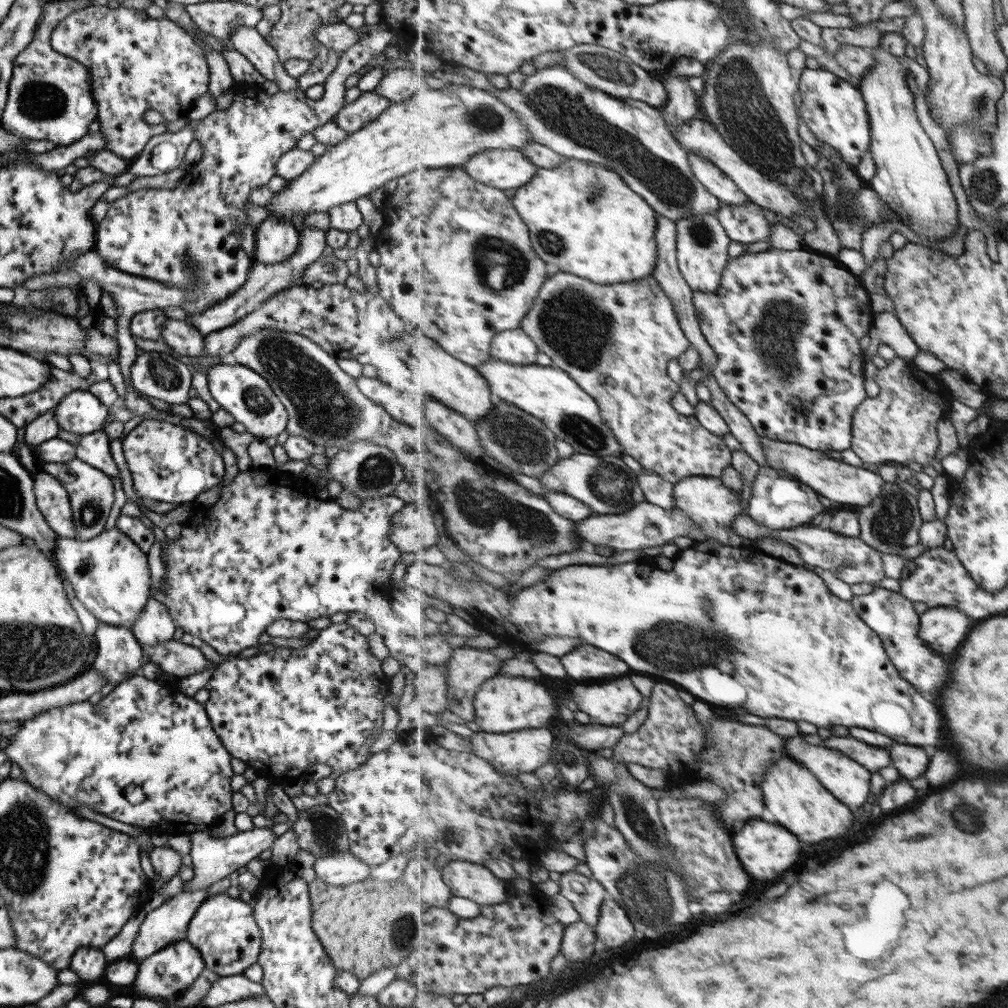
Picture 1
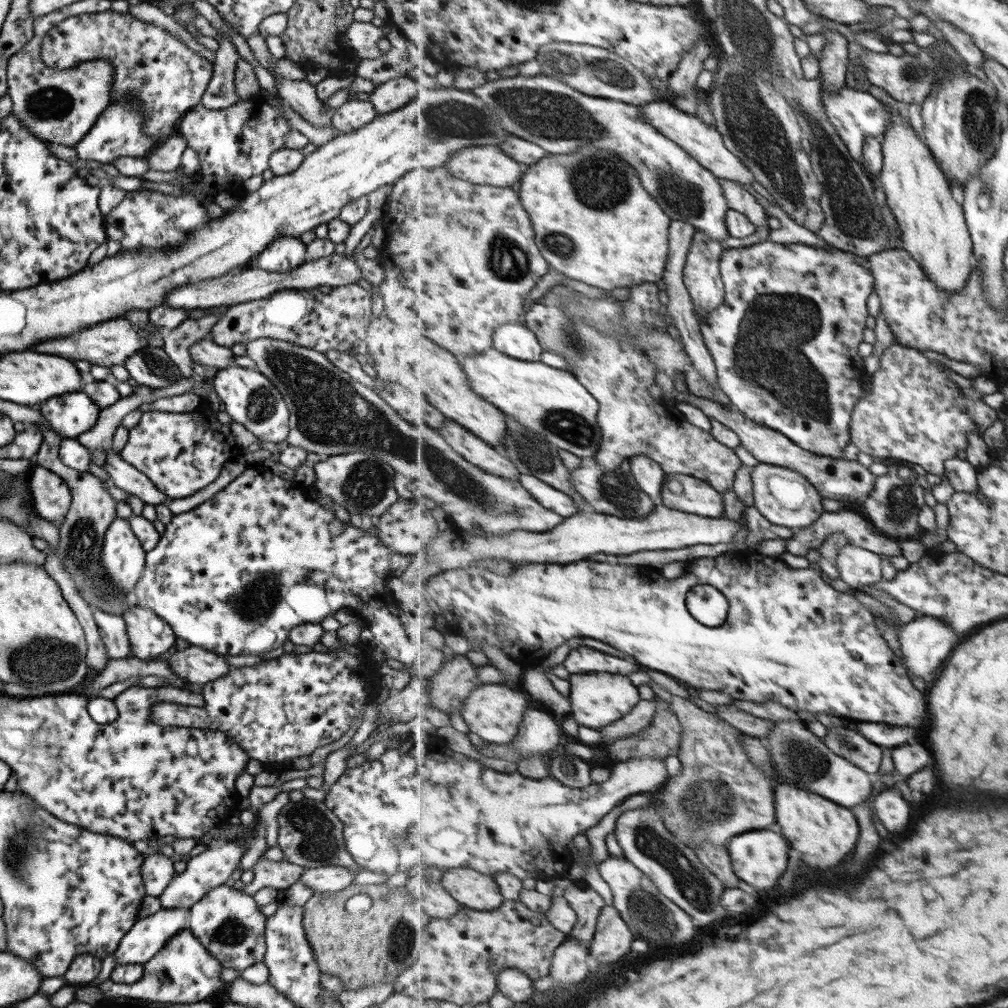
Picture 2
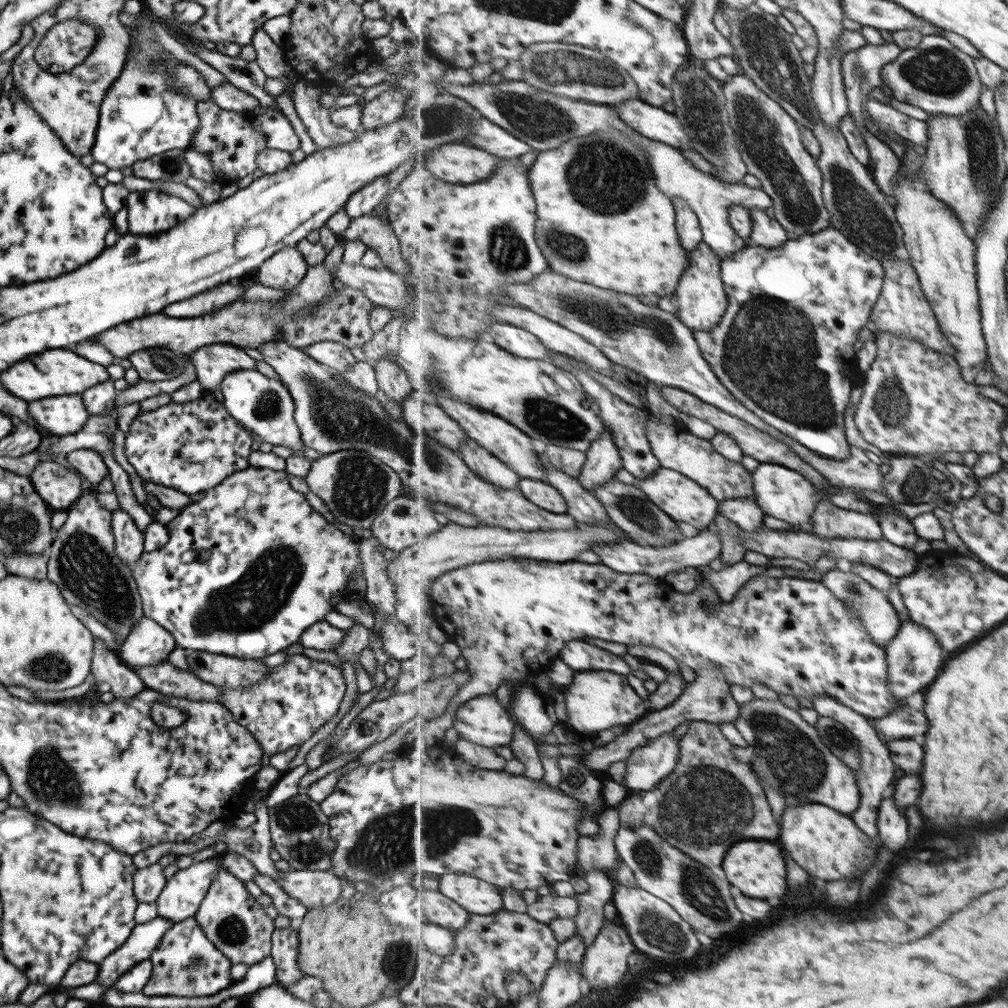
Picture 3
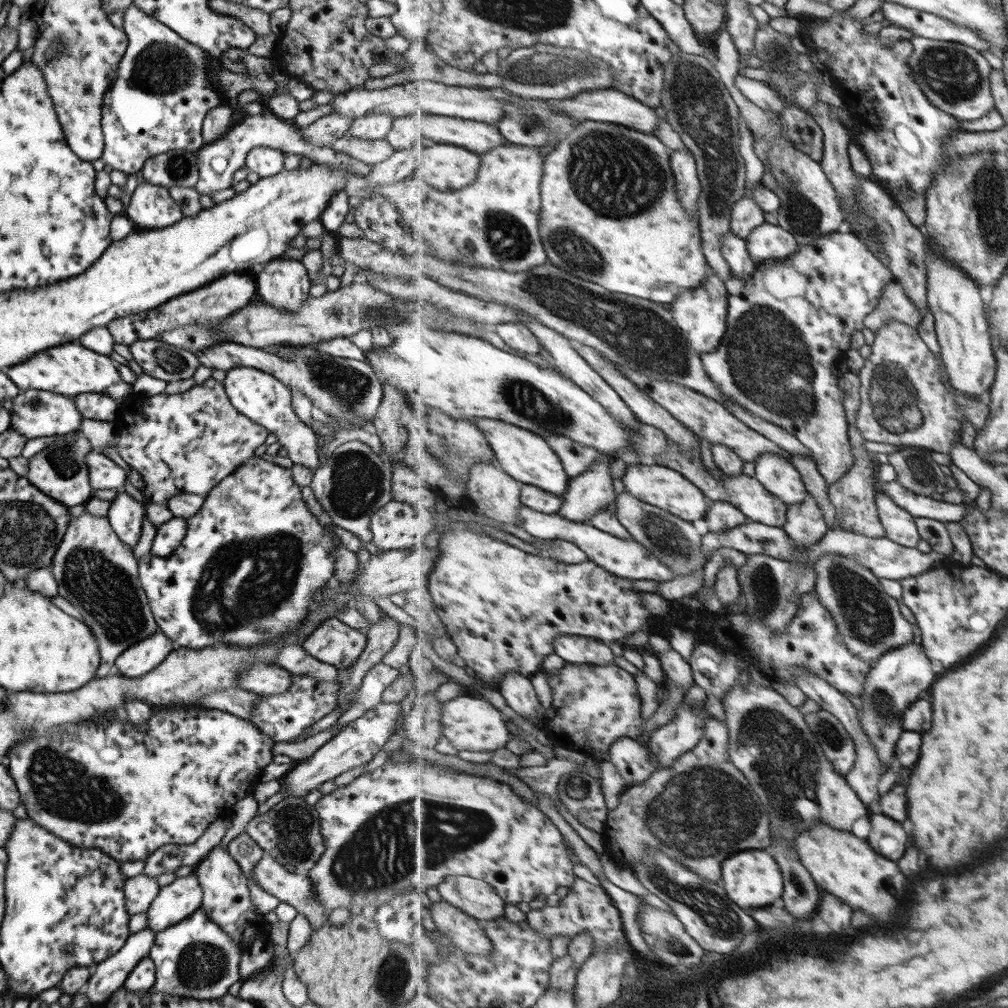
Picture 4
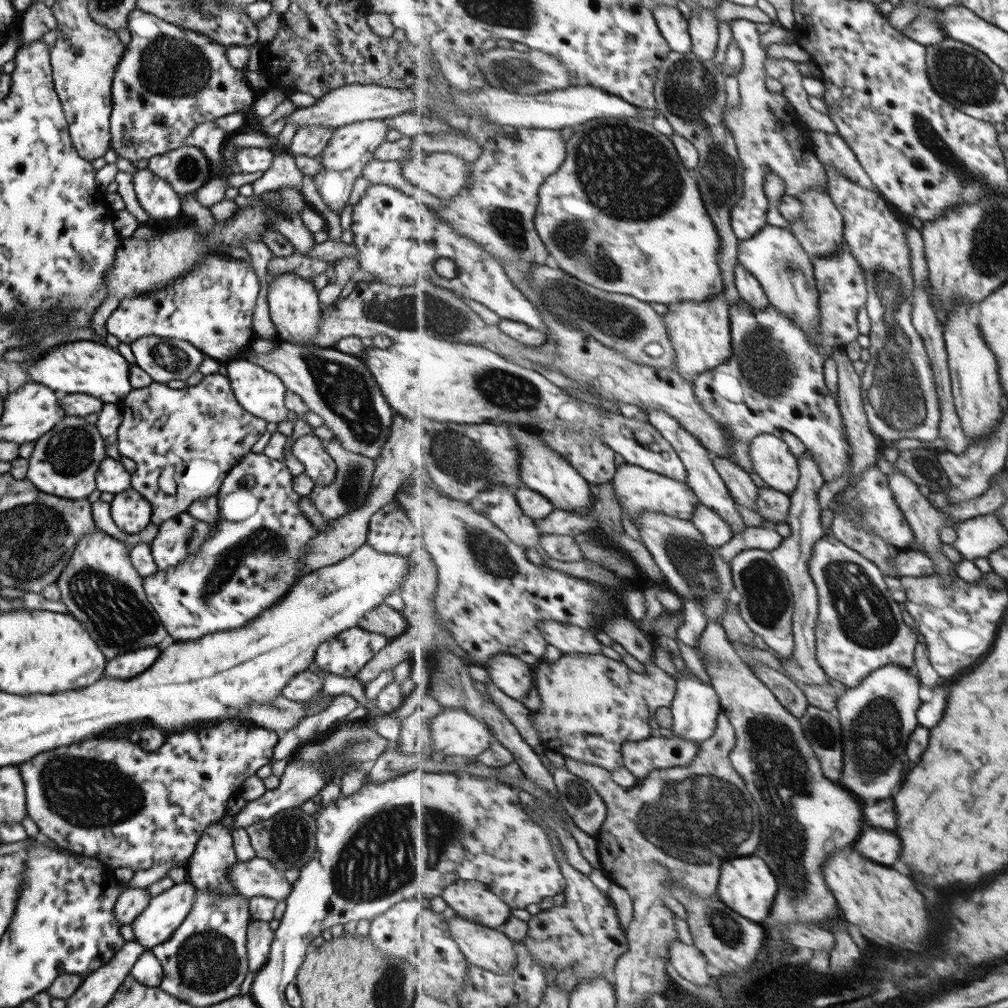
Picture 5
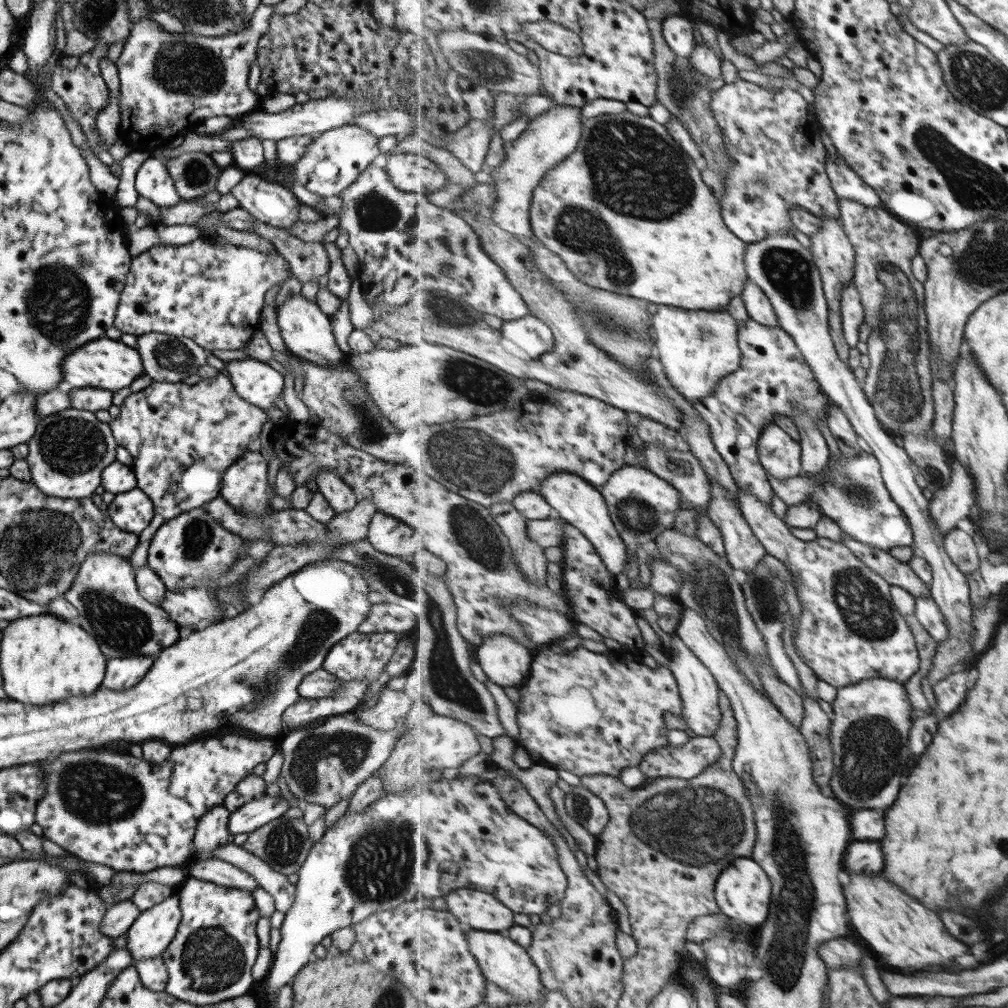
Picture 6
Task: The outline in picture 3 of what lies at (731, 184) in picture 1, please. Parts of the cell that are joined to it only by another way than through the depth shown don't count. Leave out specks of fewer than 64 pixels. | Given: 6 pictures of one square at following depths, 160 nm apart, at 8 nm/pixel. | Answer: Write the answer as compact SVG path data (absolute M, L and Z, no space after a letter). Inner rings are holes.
M760 208L749 209L751 209L754 222L754 233L749 238L750 246L773 249L783 247L791 239L776 218L769 218Z

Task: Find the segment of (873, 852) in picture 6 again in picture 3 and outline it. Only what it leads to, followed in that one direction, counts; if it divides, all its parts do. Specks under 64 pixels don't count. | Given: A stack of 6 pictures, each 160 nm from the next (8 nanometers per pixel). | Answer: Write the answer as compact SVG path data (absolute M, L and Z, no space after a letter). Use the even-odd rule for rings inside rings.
M893 798L885 800L881 804L881 812L879 812L879 838L893 852L899 852L909 842L909 822L897 810Z

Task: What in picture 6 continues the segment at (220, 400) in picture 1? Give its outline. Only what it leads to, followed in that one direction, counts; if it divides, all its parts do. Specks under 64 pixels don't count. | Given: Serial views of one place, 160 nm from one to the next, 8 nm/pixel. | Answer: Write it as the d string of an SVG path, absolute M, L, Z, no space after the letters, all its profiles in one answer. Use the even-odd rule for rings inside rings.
M255 359L231 360L224 363L224 368L239 398L263 412L275 408L273 402L283 388L279 372ZM320 470L315 475L316 492L323 496L335 513L346 512L355 507L357 496L336 474L330 470Z

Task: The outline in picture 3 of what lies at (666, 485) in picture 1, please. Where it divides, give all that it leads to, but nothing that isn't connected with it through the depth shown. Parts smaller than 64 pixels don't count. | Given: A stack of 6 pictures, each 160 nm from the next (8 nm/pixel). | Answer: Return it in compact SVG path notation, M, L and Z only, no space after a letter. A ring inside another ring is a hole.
M573 368L571 371L582 382L584 389L595 399L595 402L599 403L602 410L602 419L612 430L615 444L619 447L622 454L624 468L639 480L656 473L662 467L662 464L652 451L646 431L649 411L621 400L617 394L613 394L611 390L607 390L605 386L601 386L601 382L597 382L589 372L577 370L577 368Z

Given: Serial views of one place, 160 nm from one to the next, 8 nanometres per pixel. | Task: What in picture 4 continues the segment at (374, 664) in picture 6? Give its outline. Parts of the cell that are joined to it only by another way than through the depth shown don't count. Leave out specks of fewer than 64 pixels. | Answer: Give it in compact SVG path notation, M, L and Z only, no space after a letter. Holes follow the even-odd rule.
M335 616L321 621L300 644L306 654L337 668L348 668L366 645L366 633L349 628Z

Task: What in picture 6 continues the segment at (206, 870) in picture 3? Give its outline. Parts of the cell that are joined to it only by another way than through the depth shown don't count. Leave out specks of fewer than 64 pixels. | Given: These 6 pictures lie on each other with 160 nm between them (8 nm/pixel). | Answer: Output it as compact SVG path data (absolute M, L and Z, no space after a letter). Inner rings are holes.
M175 891L165 897L159 904L140 912L125 932L125 947L133 962L144 958L160 957L174 937L176 926L180 921L179 901Z

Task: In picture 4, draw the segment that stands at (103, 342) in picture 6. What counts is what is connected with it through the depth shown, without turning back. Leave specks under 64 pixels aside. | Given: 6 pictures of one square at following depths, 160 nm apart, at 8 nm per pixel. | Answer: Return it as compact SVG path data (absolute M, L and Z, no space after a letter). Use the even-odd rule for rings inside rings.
M77 342L61 344L61 346L47 348L43 352L37 352L29 360L7 367L4 373L19 390L35 388L35 390L51 391L71 398L75 395L95 392L109 396L117 403L121 403L124 398L132 394L131 385L121 380L110 358L95 354L79 346Z

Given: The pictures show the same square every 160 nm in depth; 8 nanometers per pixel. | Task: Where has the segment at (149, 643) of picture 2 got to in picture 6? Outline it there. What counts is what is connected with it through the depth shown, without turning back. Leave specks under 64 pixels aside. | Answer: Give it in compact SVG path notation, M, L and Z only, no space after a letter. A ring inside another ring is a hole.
M151 656L107 659L100 687L109 690L123 690L135 686L149 670L152 660Z

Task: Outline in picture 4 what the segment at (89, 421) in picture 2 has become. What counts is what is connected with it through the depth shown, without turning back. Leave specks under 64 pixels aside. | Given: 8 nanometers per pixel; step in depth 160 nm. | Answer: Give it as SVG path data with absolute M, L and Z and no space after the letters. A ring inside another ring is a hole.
M25 390L12 399L9 429L27 439L64 435L77 430L82 416L76 411L71 397L44 390Z

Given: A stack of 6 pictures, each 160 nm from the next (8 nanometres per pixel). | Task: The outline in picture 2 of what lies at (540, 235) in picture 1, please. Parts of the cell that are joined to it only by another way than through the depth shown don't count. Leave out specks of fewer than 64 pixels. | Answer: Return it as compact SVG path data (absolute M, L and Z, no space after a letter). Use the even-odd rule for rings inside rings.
M585 145L571 154L550 153L527 168L520 184L521 198L535 222L539 248L553 268L573 280L587 282L604 291L614 288L631 290L644 283L659 283L664 279L667 262L670 261L670 227L674 220L663 206L659 206L658 198L643 188L638 173L634 166L613 151L593 145Z

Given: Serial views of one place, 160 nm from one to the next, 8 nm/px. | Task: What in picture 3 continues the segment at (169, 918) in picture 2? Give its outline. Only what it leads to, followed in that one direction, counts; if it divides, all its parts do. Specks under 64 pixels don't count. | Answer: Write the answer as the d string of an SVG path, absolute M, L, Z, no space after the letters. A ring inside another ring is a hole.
M155 917L142 925L135 925L127 940L97 964L97 984L113 986L121 974L127 973L138 962L149 959L151 952L172 924L170 920Z

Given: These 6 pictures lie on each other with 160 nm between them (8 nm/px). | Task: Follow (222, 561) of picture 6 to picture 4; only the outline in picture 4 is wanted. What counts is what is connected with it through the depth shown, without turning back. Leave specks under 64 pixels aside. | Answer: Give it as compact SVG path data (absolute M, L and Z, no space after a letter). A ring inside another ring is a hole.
M171 517L167 522L156 527L150 546L150 554L159 558L169 556L179 546L185 536L186 520L181 517Z

